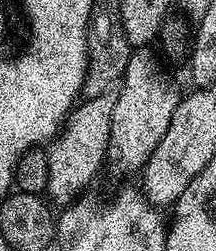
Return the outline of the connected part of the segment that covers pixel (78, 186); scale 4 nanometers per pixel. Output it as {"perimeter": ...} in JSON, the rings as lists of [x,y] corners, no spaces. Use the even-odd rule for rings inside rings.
{"perimeter":[[[111,96],[86,99],[72,111],[63,123],[63,129],[50,143],[47,150],[49,184],[46,193],[51,194],[50,201],[56,207],[59,205],[59,208],[66,208],[72,205],[82,195],[79,193],[98,176],[99,169],[105,166],[109,148],[109,120],[114,103],[115,99]]]}

